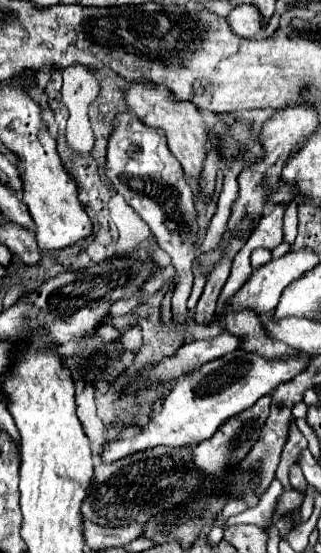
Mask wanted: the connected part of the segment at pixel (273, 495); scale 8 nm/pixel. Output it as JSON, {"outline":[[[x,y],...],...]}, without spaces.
{"outline":[[[275,478],[254,508],[225,519],[225,525],[255,524],[267,528],[272,523],[273,510],[282,493],[282,484]]]}

